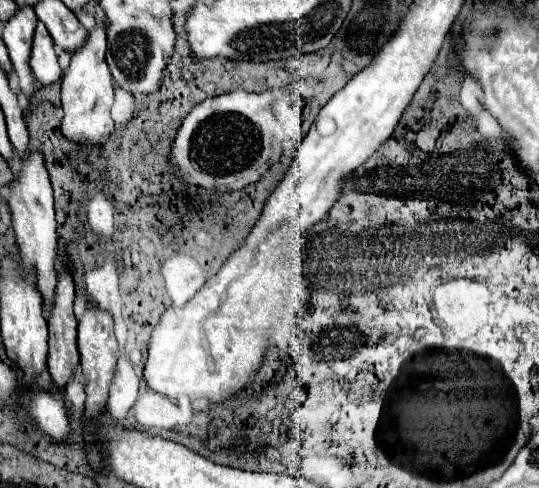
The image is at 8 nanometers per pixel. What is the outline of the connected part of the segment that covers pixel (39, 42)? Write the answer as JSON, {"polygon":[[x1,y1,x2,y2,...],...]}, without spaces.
{"polygon":[[39,23,35,31,33,51,31,51,31,69,41,85,51,85,59,81,63,75,57,63,57,55,53,51,53,39,47,33,47,27,43,27,43,23]]}

